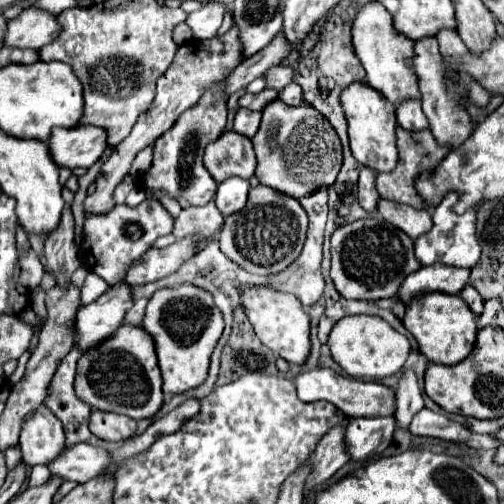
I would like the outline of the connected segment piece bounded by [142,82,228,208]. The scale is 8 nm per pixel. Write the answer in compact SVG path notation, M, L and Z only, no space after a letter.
M224 82L214 84L214 88L206 90L206 94L202 96L202 100L186 110L176 124L158 138L158 142L154 144L154 162L152 168L142 176L142 186L146 190L148 196L152 196L152 190L160 188L166 190L172 198L176 198L182 208L190 208L190 206L204 206L208 204L214 194L218 184L214 182L214 178L208 174L208 170L202 164L202 156L204 156L204 148L214 142L226 126L226 96L222 96L222 86Z

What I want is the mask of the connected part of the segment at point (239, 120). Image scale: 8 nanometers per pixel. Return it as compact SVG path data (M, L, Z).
M238 108L236 118L234 118L234 130L238 134L244 134L244 136L252 138L258 132L260 118L262 118L262 112L254 112L254 110L248 110L248 108Z

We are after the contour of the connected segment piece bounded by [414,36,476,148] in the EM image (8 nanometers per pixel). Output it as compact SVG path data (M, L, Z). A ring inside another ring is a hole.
M426 36L426 38L414 42L414 70L418 76L422 110L424 110L426 118L430 120L430 130L434 132L434 136L440 144L450 144L452 148L456 148L470 136L470 132L472 132L472 128L476 128L476 124L470 120L468 112L462 112L462 108L458 108L458 104L454 104L454 100L450 100L446 96L446 84L442 84L442 56L438 52L438 42L434 36Z

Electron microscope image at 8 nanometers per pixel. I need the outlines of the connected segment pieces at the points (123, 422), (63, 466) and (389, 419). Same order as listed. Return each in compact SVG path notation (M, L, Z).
M94 410L90 416L90 430L108 442L122 442L134 438L138 428L136 420L130 420L128 416L118 416L112 412L98 412Z
M80 442L74 446L62 448L58 458L54 458L48 464L48 468L52 474L84 484L86 480L102 474L108 462L110 462L110 452L106 452L104 448L96 448Z
M392 416L354 418L348 424L346 446L352 460L368 460L372 454L380 456L392 442L396 420Z

